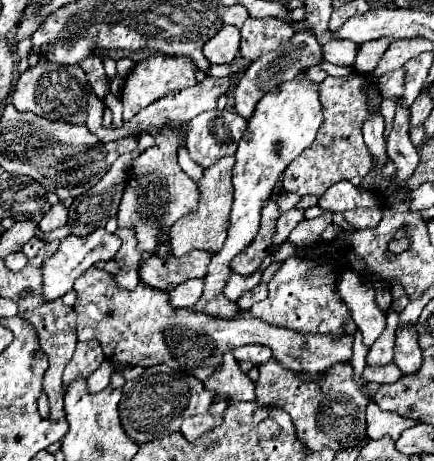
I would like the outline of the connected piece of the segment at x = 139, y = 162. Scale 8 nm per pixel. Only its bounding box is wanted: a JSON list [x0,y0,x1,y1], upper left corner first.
[119,124,199,256]

